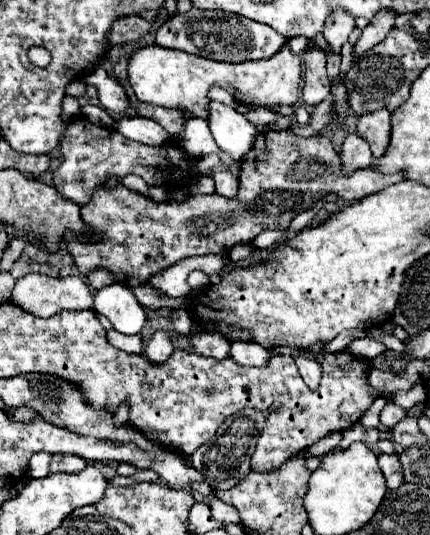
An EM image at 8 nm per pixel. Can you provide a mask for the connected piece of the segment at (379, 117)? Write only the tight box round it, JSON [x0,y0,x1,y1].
[357,108,391,158]

